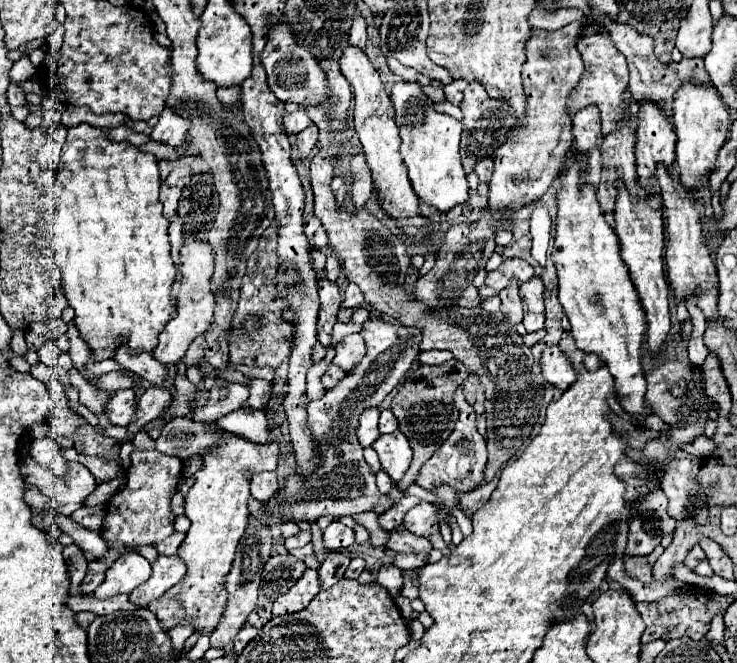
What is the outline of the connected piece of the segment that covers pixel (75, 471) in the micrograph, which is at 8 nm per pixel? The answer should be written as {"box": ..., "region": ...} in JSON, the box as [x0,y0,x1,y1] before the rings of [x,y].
{"box":[20,456,96,506],"region":[[[26,456],[20,460],[20,472],[28,484],[36,486],[58,506],[68,502],[82,504],[86,496],[92,494],[96,488],[94,476],[80,462],[68,462],[68,472],[64,476],[54,476],[48,468],[36,464],[32,458]]]}

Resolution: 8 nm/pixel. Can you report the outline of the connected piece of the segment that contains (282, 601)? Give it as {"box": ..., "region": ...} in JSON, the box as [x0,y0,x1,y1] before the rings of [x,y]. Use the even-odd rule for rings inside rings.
{"box":[272,570,320,616],"region":[[[306,570],[304,576],[282,596],[276,598],[272,614],[274,616],[284,616],[284,614],[294,614],[304,610],[310,600],[320,592],[320,582],[318,582],[318,572],[316,570]]]}

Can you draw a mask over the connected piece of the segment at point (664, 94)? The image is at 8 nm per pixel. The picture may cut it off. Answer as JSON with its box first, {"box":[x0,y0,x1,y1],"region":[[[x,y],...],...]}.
{"box":[608,22,710,118],"region":[[[616,22],[616,26],[608,28],[612,34],[612,42],[616,44],[616,48],[626,56],[628,60],[628,68],[630,68],[630,94],[634,96],[636,102],[644,102],[650,100],[654,102],[658,108],[664,110],[666,116],[672,118],[672,102],[676,92],[680,90],[680,86],[684,86],[686,82],[696,82],[698,86],[710,84],[710,78],[704,70],[704,60],[700,58],[684,58],[682,62],[670,62],[668,66],[664,66],[662,62],[658,62],[658,58],[654,56],[652,50],[652,40],[648,36],[636,34],[636,30],[632,30],[632,26],[622,26],[620,22]]]}

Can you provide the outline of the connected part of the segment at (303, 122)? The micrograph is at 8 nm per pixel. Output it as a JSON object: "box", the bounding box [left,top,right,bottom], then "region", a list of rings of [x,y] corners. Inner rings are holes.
{"box":[284,108,314,134],"region":[[[300,108],[300,110],[292,112],[292,114],[284,114],[286,134],[298,134],[298,132],[302,132],[304,128],[308,128],[308,126],[312,126],[312,124],[314,124],[314,122],[308,118],[308,114],[306,114],[304,108]]]}

